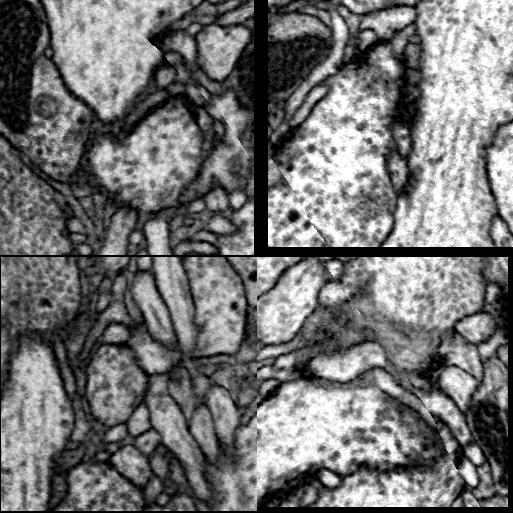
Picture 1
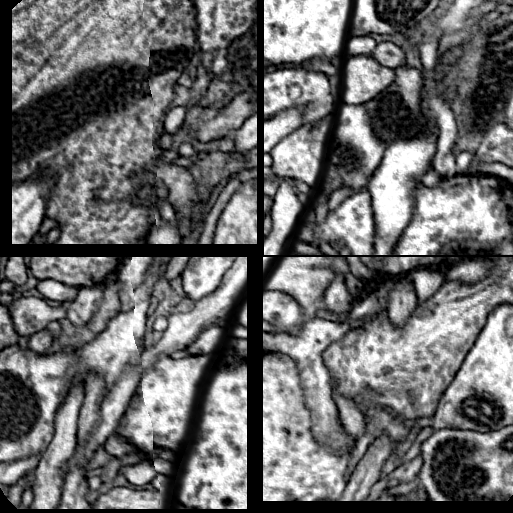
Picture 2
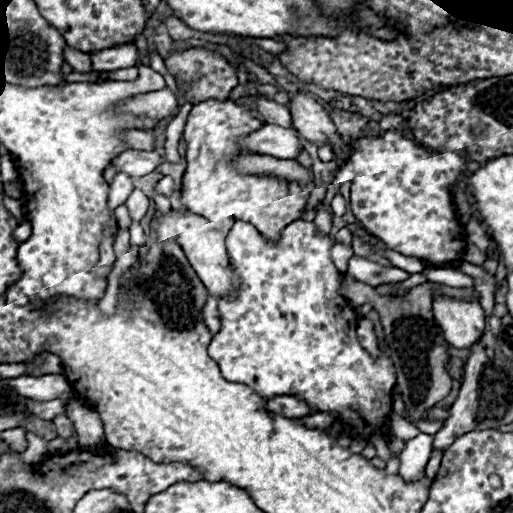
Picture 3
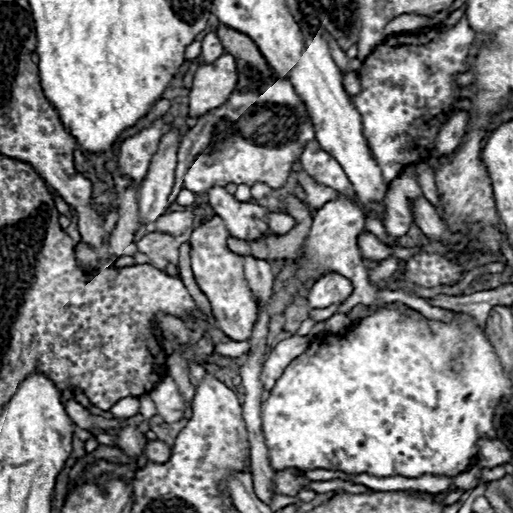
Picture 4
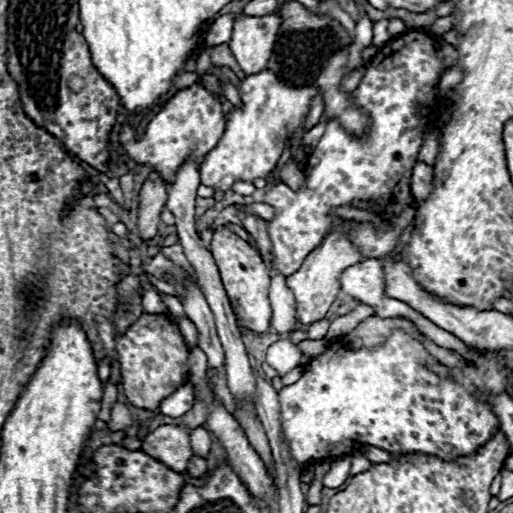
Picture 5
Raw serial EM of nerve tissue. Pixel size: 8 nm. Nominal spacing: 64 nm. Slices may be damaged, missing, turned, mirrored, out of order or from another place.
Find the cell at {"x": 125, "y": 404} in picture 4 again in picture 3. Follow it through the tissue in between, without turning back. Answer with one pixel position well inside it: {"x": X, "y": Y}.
{"x": 62, "y": 137}

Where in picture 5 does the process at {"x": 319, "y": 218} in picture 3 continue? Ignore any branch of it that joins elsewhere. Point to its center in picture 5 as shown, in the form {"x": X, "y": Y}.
{"x": 262, "y": 211}

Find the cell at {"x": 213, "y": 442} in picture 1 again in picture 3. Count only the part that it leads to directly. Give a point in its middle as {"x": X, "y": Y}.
{"x": 141, "y": 141}

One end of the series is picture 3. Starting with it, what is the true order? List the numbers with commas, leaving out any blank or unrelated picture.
3, 1, 5, 2, 4

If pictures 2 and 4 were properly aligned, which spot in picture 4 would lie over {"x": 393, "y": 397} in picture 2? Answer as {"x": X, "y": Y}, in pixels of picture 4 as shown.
{"x": 472, "y": 278}

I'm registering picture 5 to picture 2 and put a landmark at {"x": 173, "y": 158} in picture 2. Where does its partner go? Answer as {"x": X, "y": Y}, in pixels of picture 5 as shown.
{"x": 152, "y": 259}

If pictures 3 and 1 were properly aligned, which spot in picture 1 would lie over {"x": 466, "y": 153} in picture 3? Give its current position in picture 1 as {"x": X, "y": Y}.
{"x": 87, "y": 124}

